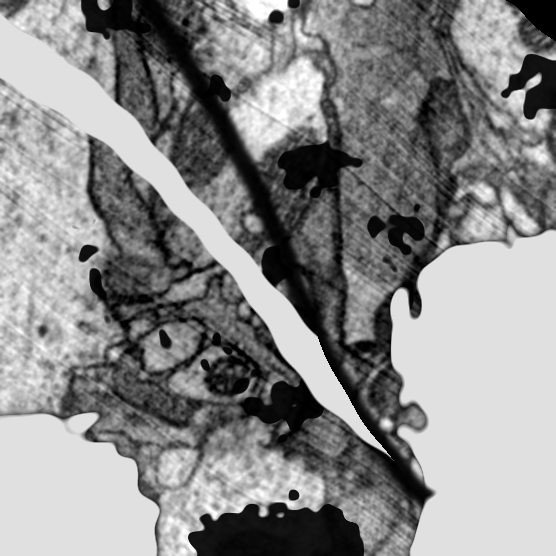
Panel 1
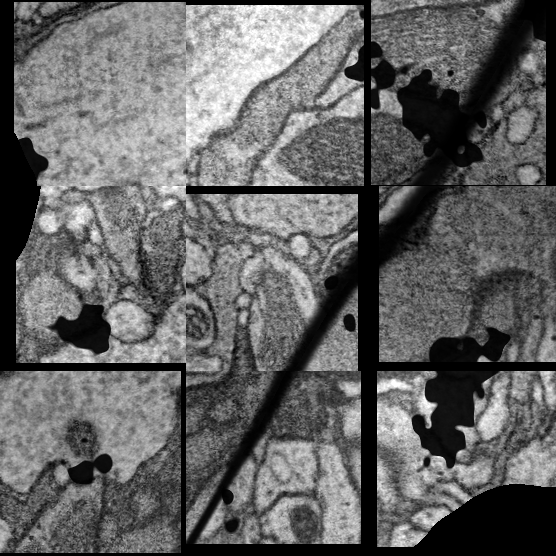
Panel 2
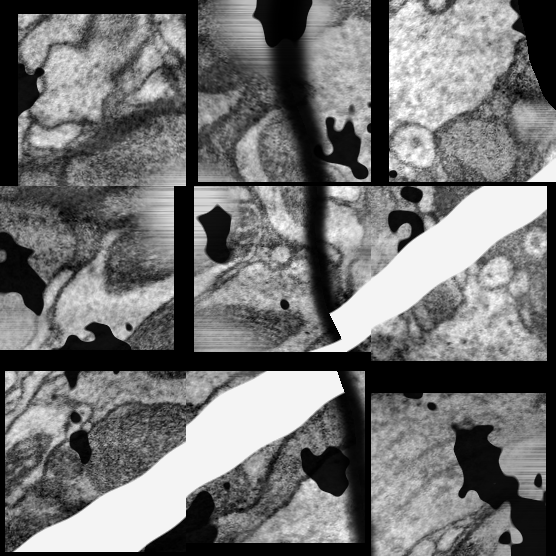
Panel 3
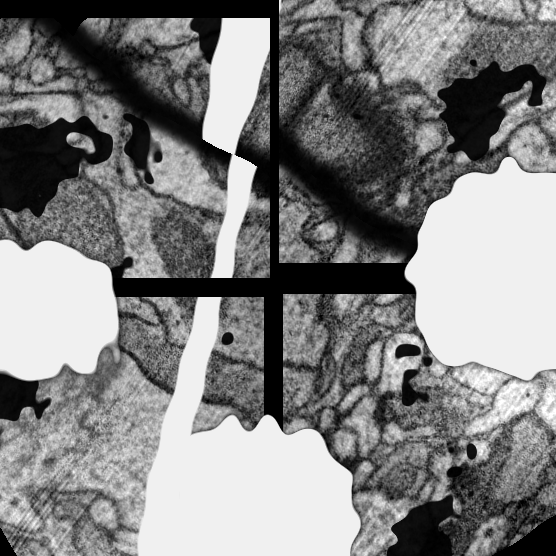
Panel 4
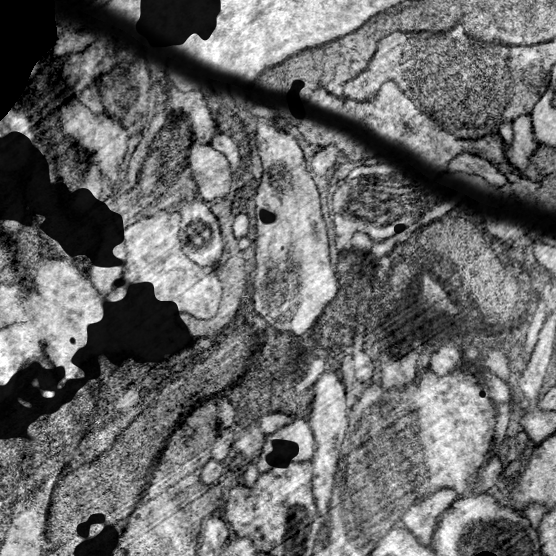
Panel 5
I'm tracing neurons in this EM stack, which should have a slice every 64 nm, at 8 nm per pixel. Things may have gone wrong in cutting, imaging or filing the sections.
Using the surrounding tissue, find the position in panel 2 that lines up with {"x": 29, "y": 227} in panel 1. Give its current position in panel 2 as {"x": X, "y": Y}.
{"x": 196, "y": 72}

